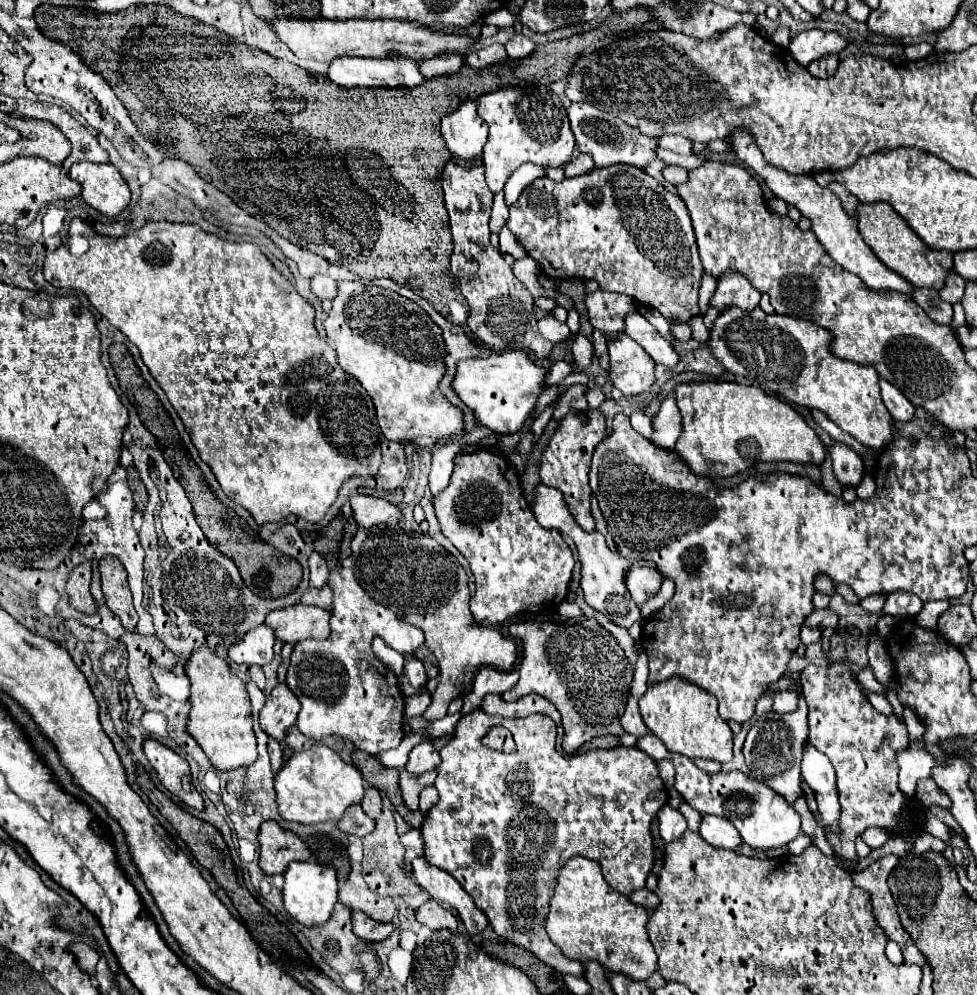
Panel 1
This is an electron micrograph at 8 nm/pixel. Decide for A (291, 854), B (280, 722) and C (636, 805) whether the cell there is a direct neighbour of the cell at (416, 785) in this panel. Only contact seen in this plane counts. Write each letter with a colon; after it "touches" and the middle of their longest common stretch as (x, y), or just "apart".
A: apart
B: apart
C: touches (436, 776)

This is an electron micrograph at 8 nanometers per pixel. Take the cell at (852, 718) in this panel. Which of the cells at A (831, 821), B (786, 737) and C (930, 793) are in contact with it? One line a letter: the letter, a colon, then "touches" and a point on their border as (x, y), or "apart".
A: touches (835, 784)
B: touches (807, 713)
C: touches (917, 801)

